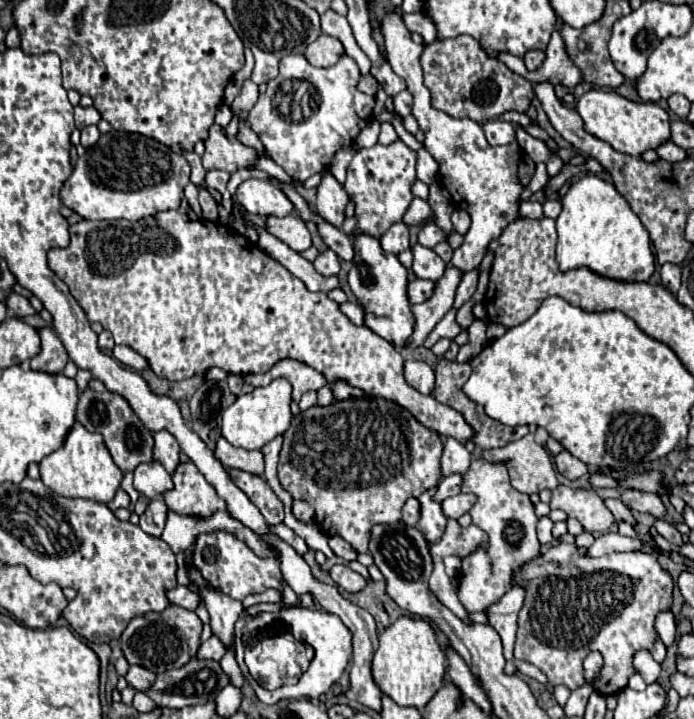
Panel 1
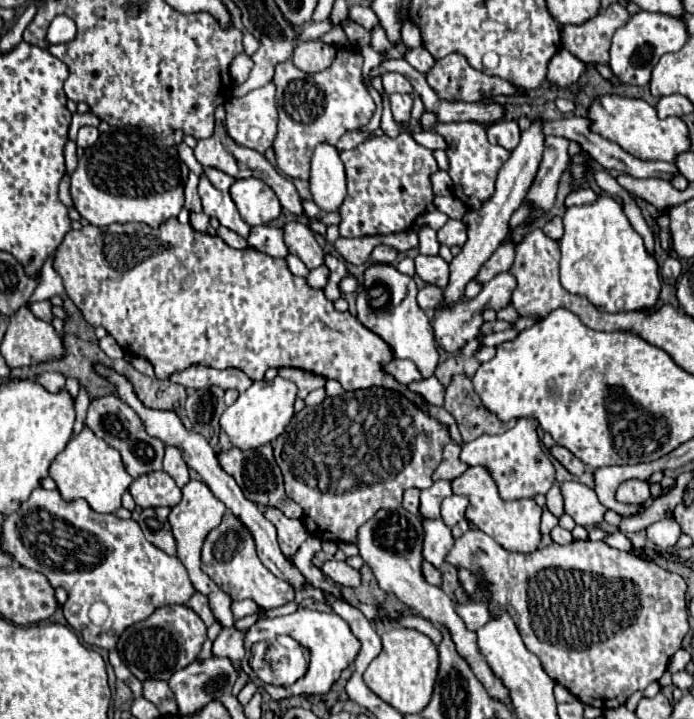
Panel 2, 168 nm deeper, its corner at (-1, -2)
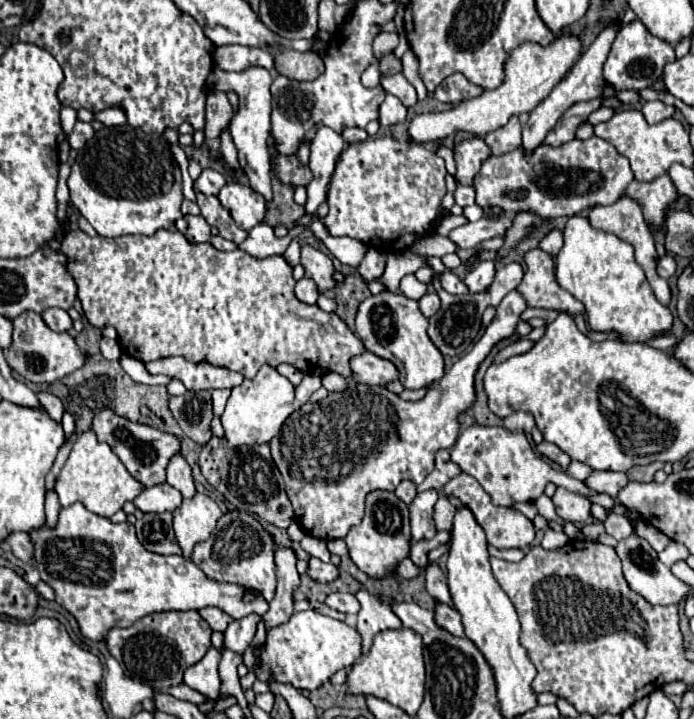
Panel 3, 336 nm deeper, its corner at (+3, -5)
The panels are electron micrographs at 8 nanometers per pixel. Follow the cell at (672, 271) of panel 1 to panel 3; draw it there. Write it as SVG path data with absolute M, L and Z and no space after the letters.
M663 256L661 260L659 260L659 264L657 264L657 274L661 276L661 278L671 278L673 274L675 274L675 260L673 260L673 256Z

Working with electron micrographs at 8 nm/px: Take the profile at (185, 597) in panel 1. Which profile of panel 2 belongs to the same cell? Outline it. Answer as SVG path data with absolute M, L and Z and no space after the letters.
M195 593L195 595L187 601L187 607L191 607L191 609L203 619L203 623L205 623L207 627L217 621L215 615L213 615L213 611L211 611L211 607L209 607L209 599L207 599L205 595L201 595L201 593Z

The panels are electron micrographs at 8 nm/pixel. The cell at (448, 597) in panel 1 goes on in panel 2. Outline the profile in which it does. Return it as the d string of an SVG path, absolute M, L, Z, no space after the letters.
M423 561L421 571L423 571L423 577L425 577L425 581L427 581L427 583L431 583L431 585L441 585L441 571L439 571L439 569L435 569L431 563Z

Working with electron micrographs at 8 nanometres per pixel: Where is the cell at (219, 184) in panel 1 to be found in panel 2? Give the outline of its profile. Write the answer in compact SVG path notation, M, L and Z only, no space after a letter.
M207 167L207 169L205 169L205 175L207 175L207 179L211 181L211 185L213 185L215 189L219 189L219 191L227 191L227 189L233 185L233 181L235 181L235 179L231 179L227 173L223 173L223 171L219 171L219 169L213 169L213 167Z

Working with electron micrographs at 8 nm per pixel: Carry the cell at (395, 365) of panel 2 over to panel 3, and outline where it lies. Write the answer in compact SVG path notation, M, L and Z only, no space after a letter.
M363 352L351 360L351 368L355 374L355 382L363 382L369 386L387 386L389 382L399 378L399 370L393 362L379 358L371 352Z

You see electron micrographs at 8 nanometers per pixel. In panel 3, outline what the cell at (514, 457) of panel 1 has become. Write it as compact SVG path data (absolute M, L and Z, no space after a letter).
M473 424L467 430L463 430L455 442L455 448L451 448L451 460L467 474L471 474L483 490L491 496L493 504L497 506L511 506L517 502L533 502L537 500L545 486L549 482L567 488L573 494L581 494L589 498L593 504L601 504L605 508L611 508L615 502L607 494L593 492L583 482L571 478L565 472L553 470L541 456L537 456L523 432L509 432L501 426L481 426Z

